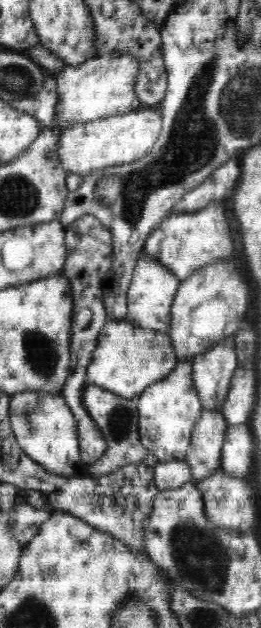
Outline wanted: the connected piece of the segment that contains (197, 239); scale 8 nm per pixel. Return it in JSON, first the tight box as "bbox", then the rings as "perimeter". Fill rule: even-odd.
{"bbox":[143,201,232,280],"perimeter":[[[214,201],[210,205],[192,212],[182,211],[164,217],[146,237],[143,252],[152,260],[165,266],[178,280],[186,280],[196,270],[216,261],[232,258],[232,236],[226,210],[222,202]]]}

